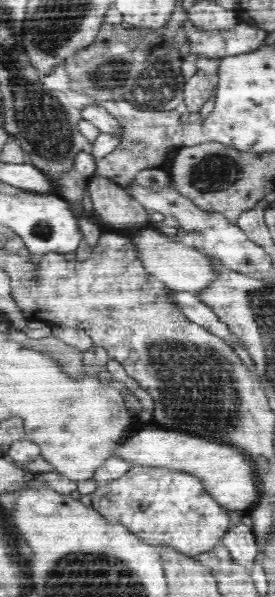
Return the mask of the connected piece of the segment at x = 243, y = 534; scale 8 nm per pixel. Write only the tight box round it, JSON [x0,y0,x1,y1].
[221,523,258,569]

